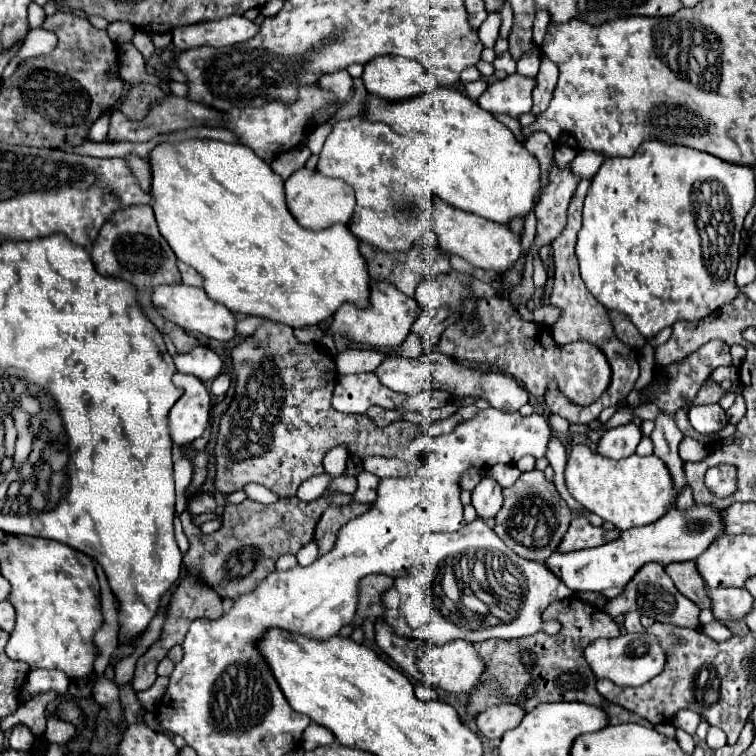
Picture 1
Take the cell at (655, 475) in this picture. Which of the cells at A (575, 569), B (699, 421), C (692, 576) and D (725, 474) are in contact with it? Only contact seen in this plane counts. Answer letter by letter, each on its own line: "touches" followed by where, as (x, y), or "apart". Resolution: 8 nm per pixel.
A: touches (649, 523)
B: apart
C: apart
D: apart

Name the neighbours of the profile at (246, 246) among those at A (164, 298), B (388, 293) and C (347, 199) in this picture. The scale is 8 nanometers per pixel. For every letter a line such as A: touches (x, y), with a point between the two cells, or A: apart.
A: touches (216, 302)
B: touches (355, 303)
C: touches (298, 222)

